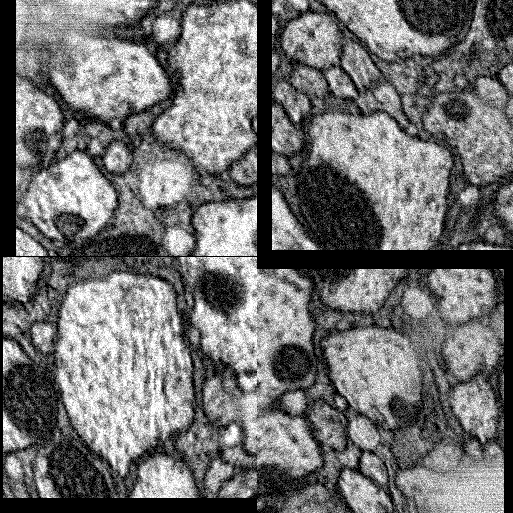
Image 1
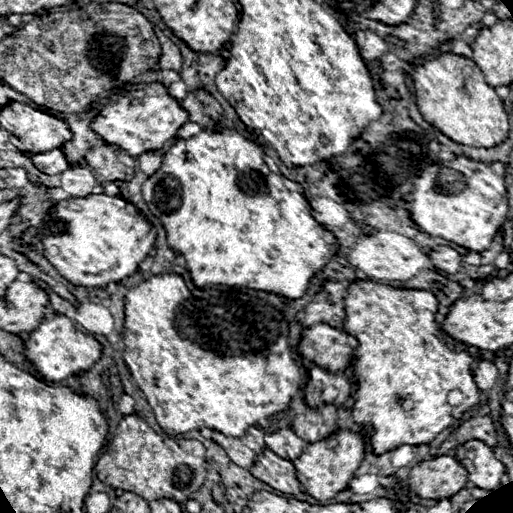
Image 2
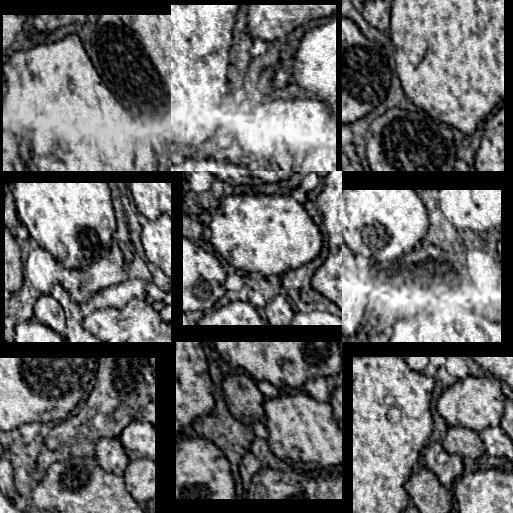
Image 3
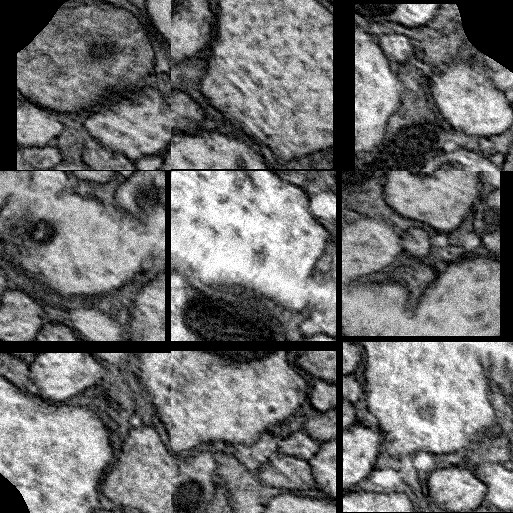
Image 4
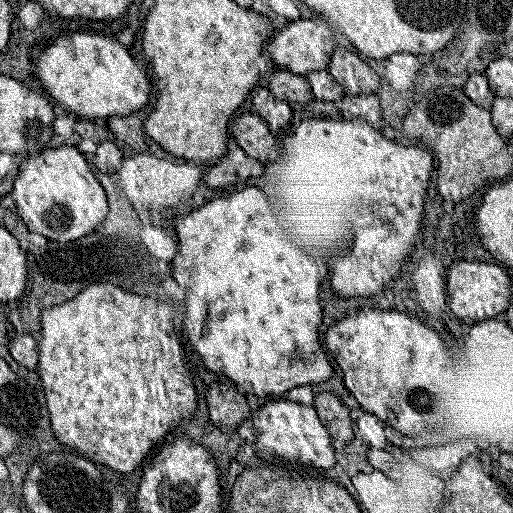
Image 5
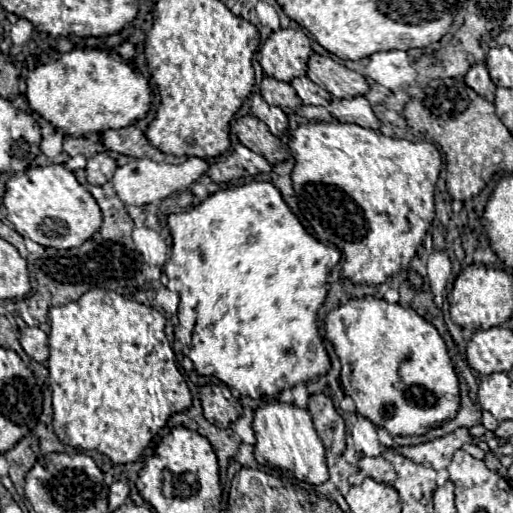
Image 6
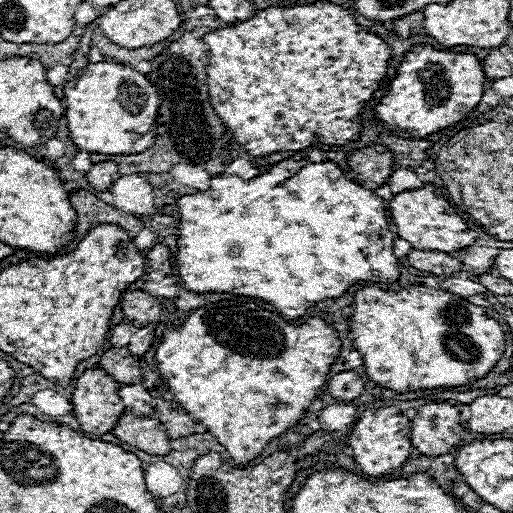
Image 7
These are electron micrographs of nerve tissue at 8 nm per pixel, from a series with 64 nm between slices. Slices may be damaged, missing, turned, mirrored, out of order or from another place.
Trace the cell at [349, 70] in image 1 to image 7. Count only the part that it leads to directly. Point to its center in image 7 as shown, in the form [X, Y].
[149, 435]

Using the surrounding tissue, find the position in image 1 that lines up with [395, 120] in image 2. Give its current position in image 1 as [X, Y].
[62, 273]

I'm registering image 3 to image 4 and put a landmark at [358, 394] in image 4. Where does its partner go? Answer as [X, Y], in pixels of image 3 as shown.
[432, 447]

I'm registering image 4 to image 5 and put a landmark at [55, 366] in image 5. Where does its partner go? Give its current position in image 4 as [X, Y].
[364, 52]

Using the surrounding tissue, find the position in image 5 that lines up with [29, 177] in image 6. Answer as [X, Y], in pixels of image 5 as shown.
[43, 157]

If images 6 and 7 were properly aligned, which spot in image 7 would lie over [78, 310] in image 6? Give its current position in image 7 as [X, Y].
[220, 67]

